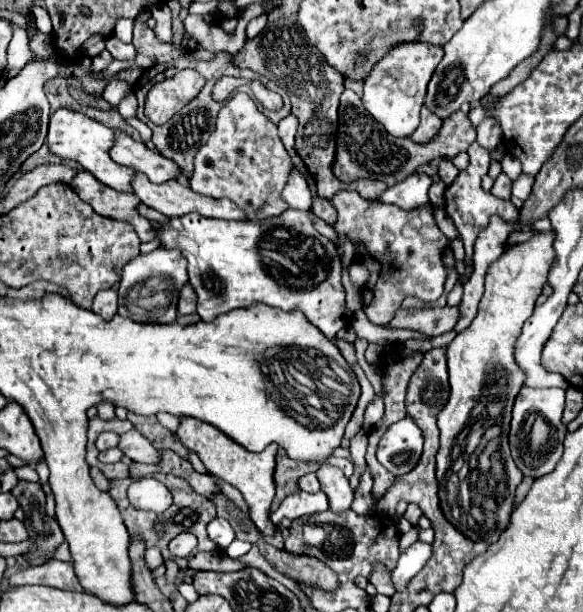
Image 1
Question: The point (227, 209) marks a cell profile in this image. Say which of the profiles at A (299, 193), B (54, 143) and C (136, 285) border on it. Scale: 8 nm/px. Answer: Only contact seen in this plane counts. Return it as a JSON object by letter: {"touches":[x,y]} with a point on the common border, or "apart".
{"A":"apart","B":{"touches":[129,181]},"C":"apart"}

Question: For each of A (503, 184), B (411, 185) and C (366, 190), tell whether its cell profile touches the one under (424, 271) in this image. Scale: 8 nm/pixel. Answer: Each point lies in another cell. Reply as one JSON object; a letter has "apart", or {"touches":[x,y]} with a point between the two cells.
{"A":"apart","B":{"touches":[401,206]},"C":{"touches":[361,194]}}

